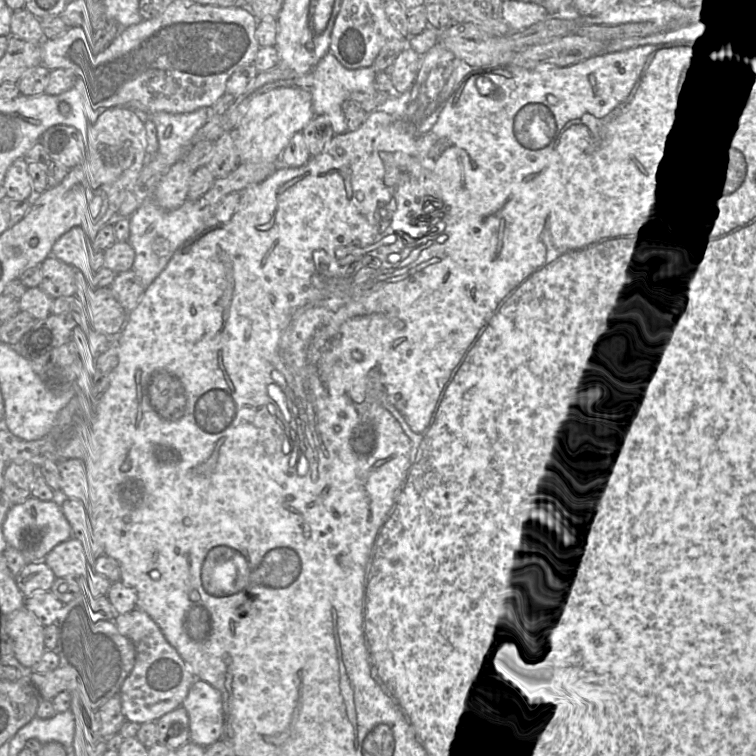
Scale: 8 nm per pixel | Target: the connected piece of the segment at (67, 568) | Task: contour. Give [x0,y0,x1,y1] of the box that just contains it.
[44,538,95,588]

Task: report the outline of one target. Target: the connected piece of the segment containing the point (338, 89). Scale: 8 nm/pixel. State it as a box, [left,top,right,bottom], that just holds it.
[309,52,378,134]

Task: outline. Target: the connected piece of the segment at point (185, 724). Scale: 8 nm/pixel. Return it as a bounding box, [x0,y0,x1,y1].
[155,707,190,750]

